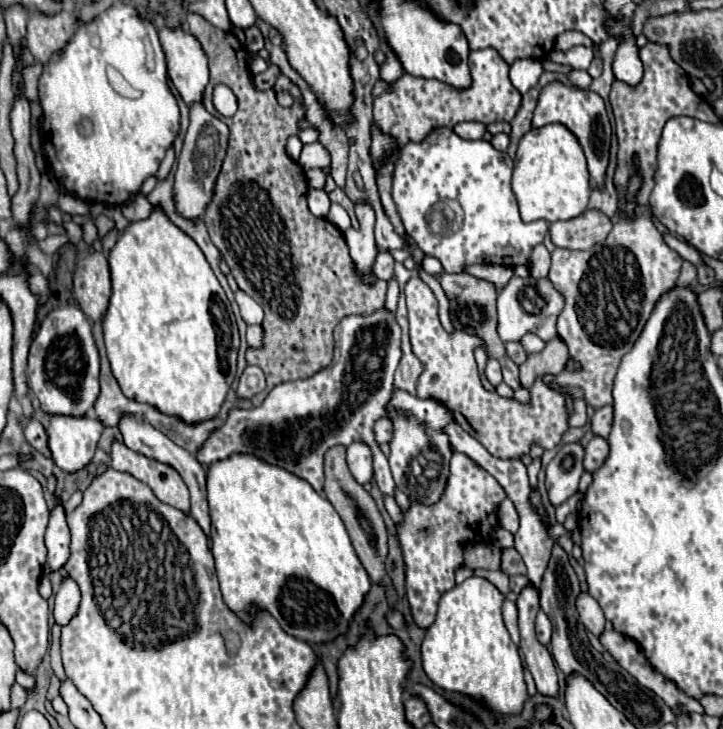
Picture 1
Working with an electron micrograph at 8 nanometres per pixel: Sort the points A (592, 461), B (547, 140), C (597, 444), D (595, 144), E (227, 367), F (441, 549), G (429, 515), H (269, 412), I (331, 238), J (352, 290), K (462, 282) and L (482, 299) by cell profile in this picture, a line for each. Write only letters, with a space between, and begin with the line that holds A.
A C
B
D
E
F G
H
I J
K L

